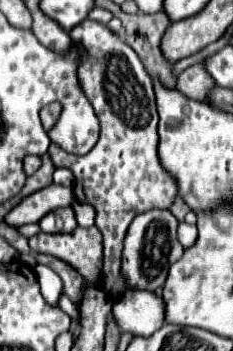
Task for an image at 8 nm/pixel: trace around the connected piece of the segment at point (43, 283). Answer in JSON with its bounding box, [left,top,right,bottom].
[35,264,63,306]

